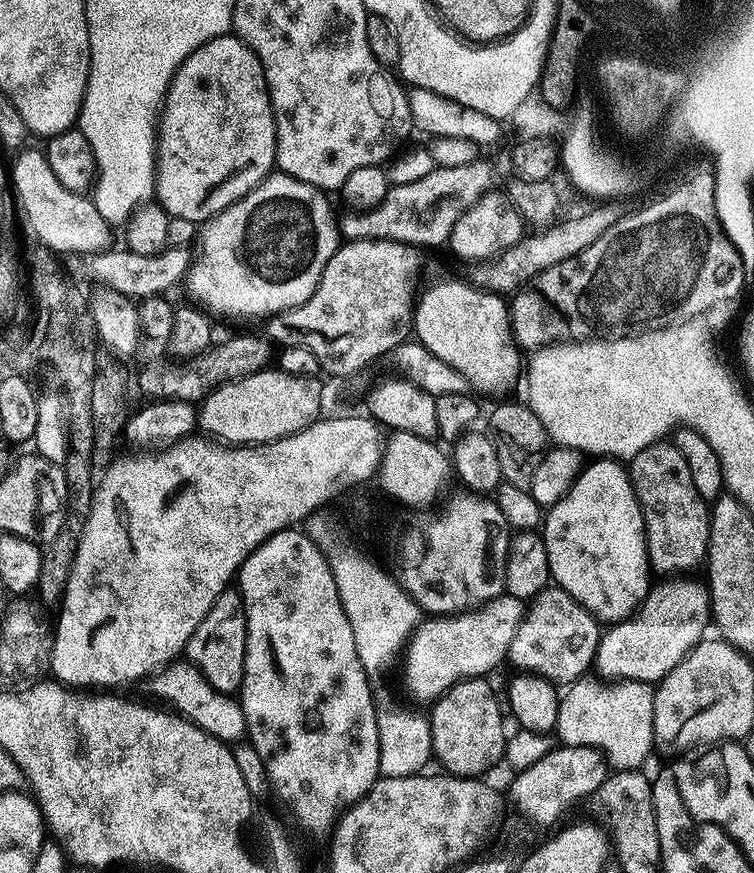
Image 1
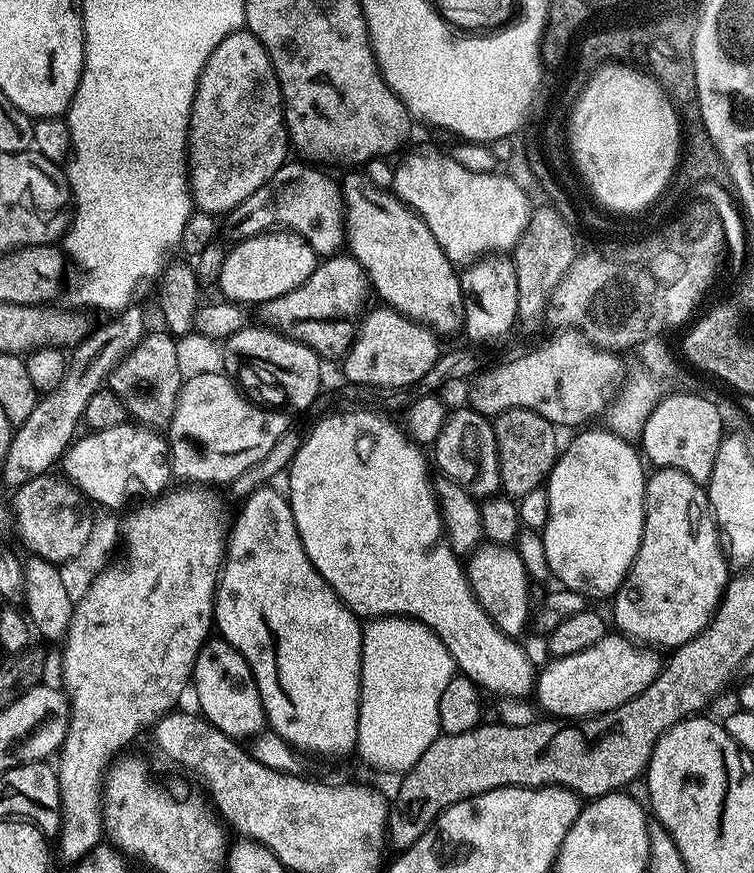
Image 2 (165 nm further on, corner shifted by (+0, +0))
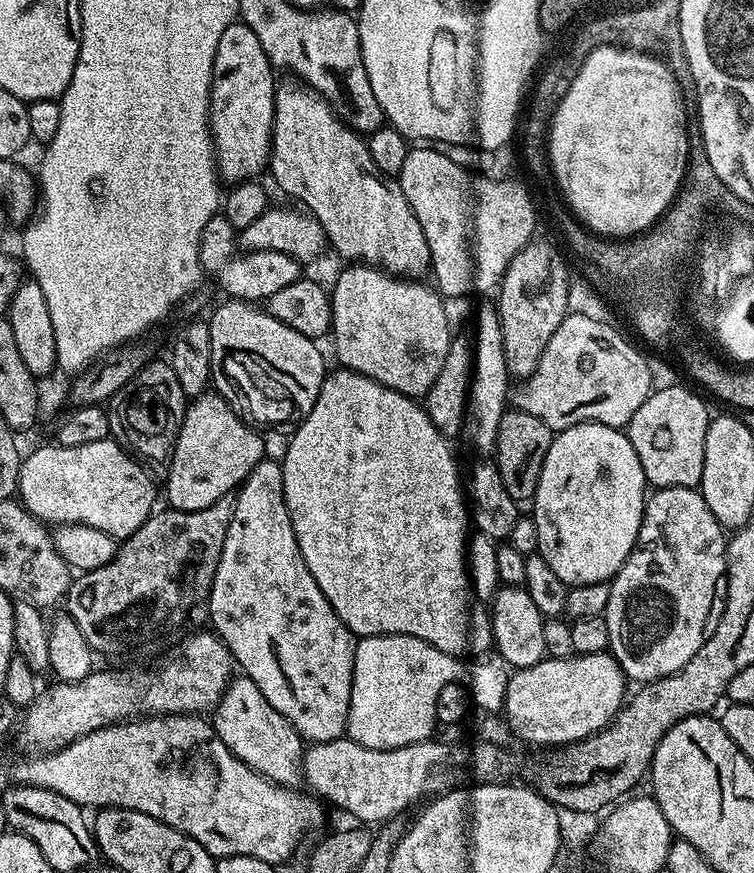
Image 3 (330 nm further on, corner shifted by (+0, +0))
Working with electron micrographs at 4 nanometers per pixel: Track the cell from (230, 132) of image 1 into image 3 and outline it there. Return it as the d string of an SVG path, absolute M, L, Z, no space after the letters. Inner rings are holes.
M243 22L226 26L214 54L208 111L208 126L212 130L212 147L216 150L221 181L234 185L259 177L259 172L268 168L277 83L277 73L266 58L266 50L262 50L262 42L258 42L258 34Z

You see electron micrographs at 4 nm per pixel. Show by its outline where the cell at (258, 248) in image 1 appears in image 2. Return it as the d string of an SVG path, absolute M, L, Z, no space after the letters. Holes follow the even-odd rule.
M269 230L260 232L256 236L246 237L233 244L233 248L228 252L228 257L224 260L224 265L220 268L220 288L228 295L225 297L229 301L240 306L247 306L246 304L259 306L294 290L299 284L305 284L318 263L318 255L315 250L299 233L294 231Z

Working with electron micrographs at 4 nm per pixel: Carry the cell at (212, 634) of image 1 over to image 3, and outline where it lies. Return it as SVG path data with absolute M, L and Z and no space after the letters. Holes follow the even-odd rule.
M236 674L228 681L222 698L211 713L210 723L228 749L267 780L285 786L301 783L305 741L290 721L282 718L282 714L262 698L262 690L258 690L248 676Z

